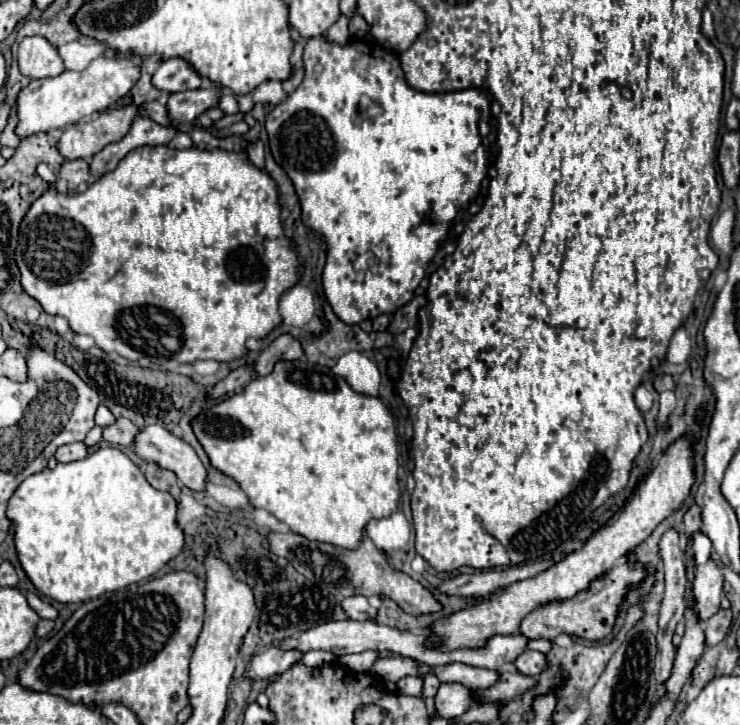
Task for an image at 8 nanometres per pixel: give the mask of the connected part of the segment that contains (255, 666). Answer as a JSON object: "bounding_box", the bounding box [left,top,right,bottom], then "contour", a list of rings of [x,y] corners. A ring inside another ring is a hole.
{"bounding_box":[248,645,302,681],"contour":[[[272,645],[268,651],[264,651],[252,659],[248,675],[252,679],[266,681],[268,677],[272,677],[276,673],[288,671],[300,657],[302,657],[302,653],[284,653],[282,649],[276,649]]]}

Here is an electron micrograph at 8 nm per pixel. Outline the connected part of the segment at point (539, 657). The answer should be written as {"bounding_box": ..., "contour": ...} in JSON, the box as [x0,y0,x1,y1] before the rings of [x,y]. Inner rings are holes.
{"bounding_box":[516,651,548,675],"contour":[[[524,651],[518,659],[516,659],[516,669],[524,675],[540,675],[544,669],[548,667],[546,663],[546,655],[540,651]]]}

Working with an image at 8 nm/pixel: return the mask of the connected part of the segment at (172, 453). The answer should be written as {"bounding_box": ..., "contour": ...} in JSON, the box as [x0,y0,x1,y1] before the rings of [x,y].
{"bounding_box":[130,423,206,491],"contour":[[[156,423],[142,427],[130,447],[140,459],[148,463],[156,463],[158,467],[176,473],[176,477],[188,489],[194,489],[194,491],[204,489],[206,469],[200,463],[196,451],[182,439],[174,437],[164,427]]]}

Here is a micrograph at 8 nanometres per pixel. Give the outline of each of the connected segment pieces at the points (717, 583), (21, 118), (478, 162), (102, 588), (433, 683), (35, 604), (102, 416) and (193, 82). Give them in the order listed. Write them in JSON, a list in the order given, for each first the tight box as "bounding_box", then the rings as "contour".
[{"bounding_box":[692,561,724,621],"contour":[[[708,561],[696,567],[696,577],[692,583],[692,597],[694,597],[694,611],[700,621],[710,619],[720,609],[722,585],[724,585],[724,579],[714,561]]]},{"bounding_box":[16,55,140,137],"contour":[[[102,55],[90,63],[84,71],[64,71],[58,77],[34,79],[22,87],[16,95],[16,135],[30,137],[36,133],[48,133],[62,129],[70,123],[88,119],[94,113],[106,111],[110,105],[118,103],[138,81],[140,77],[140,59],[138,57],[120,57],[120,55]]]},{"bounding_box":[266,35,490,323],"contour":[[[324,35],[310,37],[304,45],[302,61],[304,61],[304,79],[300,87],[284,103],[276,105],[266,115],[270,151],[274,161],[292,179],[292,185],[296,189],[296,195],[302,207],[302,221],[314,231],[322,233],[326,239],[328,251],[326,251],[326,265],[322,271],[322,287],[328,303],[332,305],[332,311],[344,323],[360,323],[364,319],[374,319],[382,313],[394,313],[412,299],[414,289],[420,285],[420,281],[426,275],[426,265],[436,255],[438,245],[448,237],[450,223],[456,219],[458,211],[468,209],[470,201],[478,195],[482,179],[486,177],[488,157],[490,157],[488,143],[484,139],[490,133],[490,125],[488,125],[490,97],[482,89],[464,89],[464,91],[452,91],[452,93],[416,91],[404,81],[404,71],[394,51],[388,51],[380,45],[366,45],[366,41],[362,39],[350,39],[350,43],[346,45],[336,45],[328,41]]]},{"bounding_box":[6,447,184,603],"contour":[[[100,447],[80,461],[58,463],[54,469],[26,477],[10,497],[6,515],[14,523],[14,545],[26,575],[42,595],[60,603],[82,603],[148,579],[184,545],[184,533],[176,523],[174,497],[154,489],[130,457],[116,447]]]},{"bounding_box":[422,674,440,699],"contour":[[[429,674],[423,678],[423,693],[422,698],[426,699],[428,697],[434,698],[439,688],[440,681],[433,675]]]},{"bounding_box":[26,593,58,621],"contour":[[[28,593],[26,599],[28,599],[30,607],[32,607],[42,619],[52,619],[52,621],[58,619],[58,611],[56,611],[48,601],[44,601],[42,597],[38,597],[38,595],[34,595],[34,593]]]},{"bounding_box":[94,405,116,427],"contour":[[[100,405],[100,407],[98,407],[98,411],[96,411],[96,415],[94,415],[94,421],[96,421],[100,427],[106,427],[106,425],[114,423],[116,419],[114,419],[114,415],[108,411],[108,407],[106,407],[106,405]]]},{"bounding_box":[152,59,200,93],"contour":[[[168,59],[162,61],[152,75],[152,85],[160,91],[176,93],[176,91],[188,91],[188,89],[198,89],[200,87],[200,77],[188,69],[186,61],[180,59]]]}]

